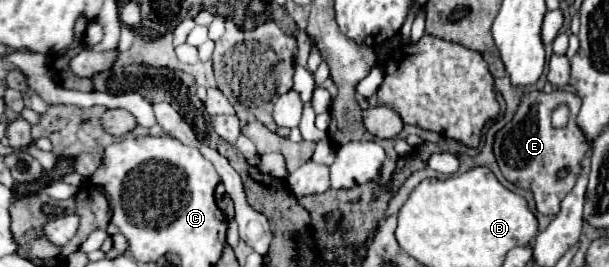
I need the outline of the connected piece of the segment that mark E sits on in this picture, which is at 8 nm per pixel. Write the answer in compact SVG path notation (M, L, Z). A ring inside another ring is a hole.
M554 90L552 94L526 92L512 122L506 124L496 134L496 140L494 140L494 154L496 154L498 166L504 174L504 178L520 188L528 186L528 190L534 194L536 210L544 216L554 216L558 212L556 204L560 204L560 200L576 184L578 172L580 172L580 162L590 148L584 132L576 124L578 110L580 110L580 98L572 92L566 92L566 90ZM560 104L570 108L570 122L566 128L552 126L552 112ZM560 168L570 170L568 178L556 180L556 170L560 170Z

